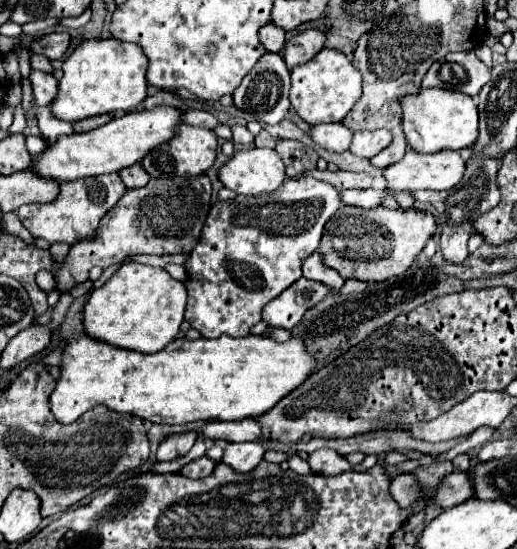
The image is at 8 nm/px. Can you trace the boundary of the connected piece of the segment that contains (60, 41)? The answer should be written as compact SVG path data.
M49 33L35 39L35 43L31 45L33 53L45 55L51 61L61 59L67 49L69 49L69 33Z

